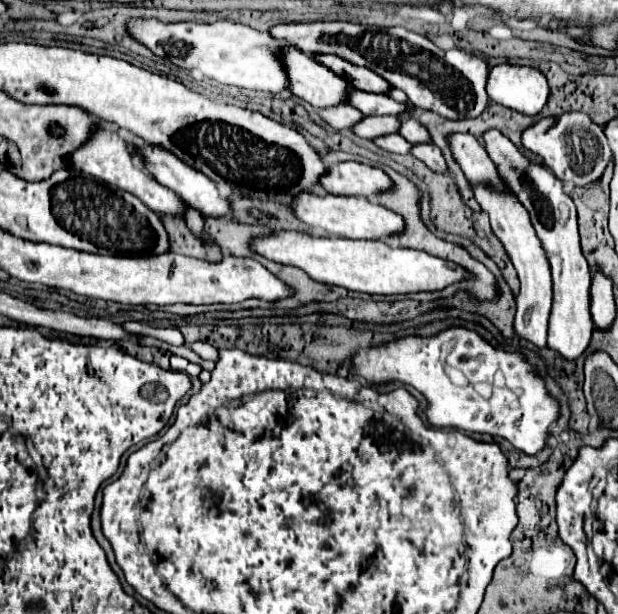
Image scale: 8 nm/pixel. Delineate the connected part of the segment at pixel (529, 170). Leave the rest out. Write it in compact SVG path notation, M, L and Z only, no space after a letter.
M489 129L481 135L481 143L489 153L489 159L495 163L501 181L513 191L513 195L525 205L535 233L545 249L551 275L553 275L553 309L549 317L549 339L547 347L561 353L565 359L579 359L591 341L593 321L589 317L589 285L591 271L587 259L579 247L577 233L577 211L571 197L563 191L563 183L545 167L527 159L509 137L499 129Z

